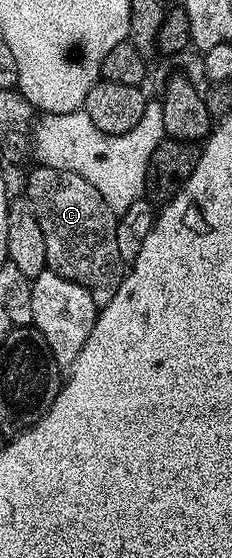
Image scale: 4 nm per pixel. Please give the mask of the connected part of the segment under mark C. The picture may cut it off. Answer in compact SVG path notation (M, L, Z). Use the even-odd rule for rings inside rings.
M43 166L34 168L28 176L26 195L34 206L38 226L42 226L42 238L46 238L48 268L62 274L62 278L76 280L82 287L91 290L93 293L101 294L100 292L104 291L104 293L107 293L118 280L115 264L119 265L121 263L117 239L115 238L117 213L112 212L106 198L81 174L66 169L52 169Z

